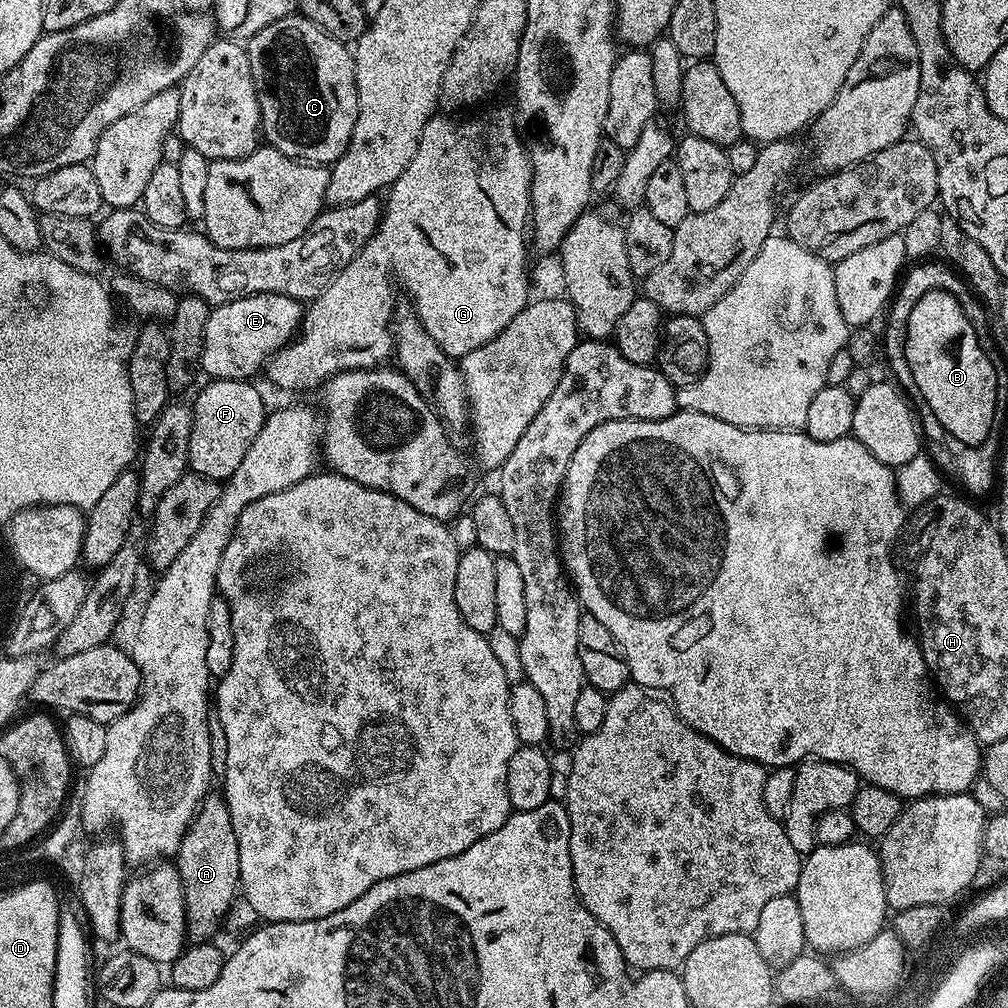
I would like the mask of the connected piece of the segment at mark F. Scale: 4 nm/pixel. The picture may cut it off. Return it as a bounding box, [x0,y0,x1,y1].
[188,380,266,482]

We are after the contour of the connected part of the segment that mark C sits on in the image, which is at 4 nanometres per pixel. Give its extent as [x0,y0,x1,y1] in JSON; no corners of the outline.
[248,14,358,166]

